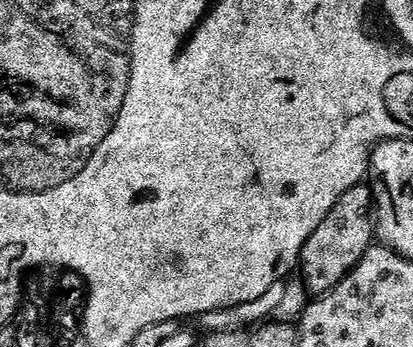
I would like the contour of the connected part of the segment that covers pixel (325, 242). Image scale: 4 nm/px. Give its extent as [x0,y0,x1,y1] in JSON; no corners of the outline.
[298,183,374,297]

